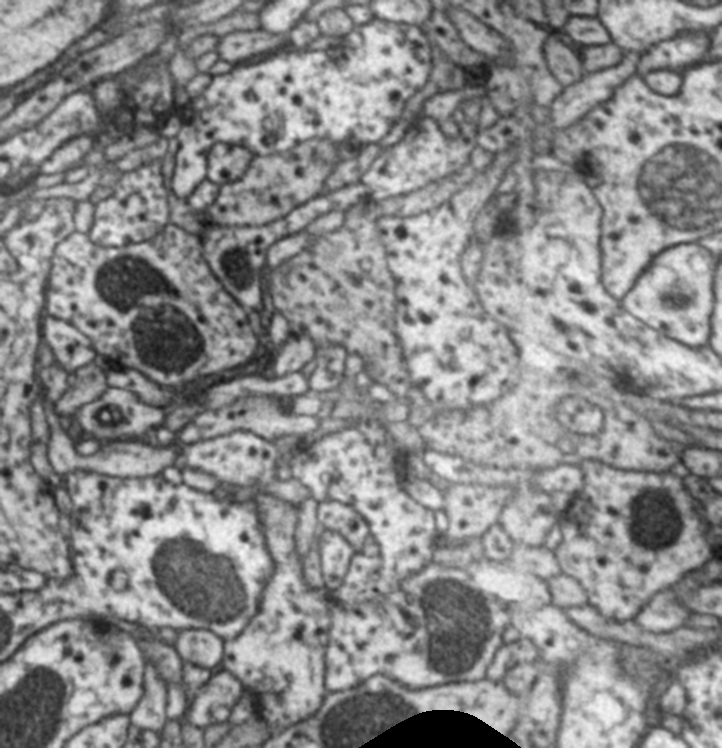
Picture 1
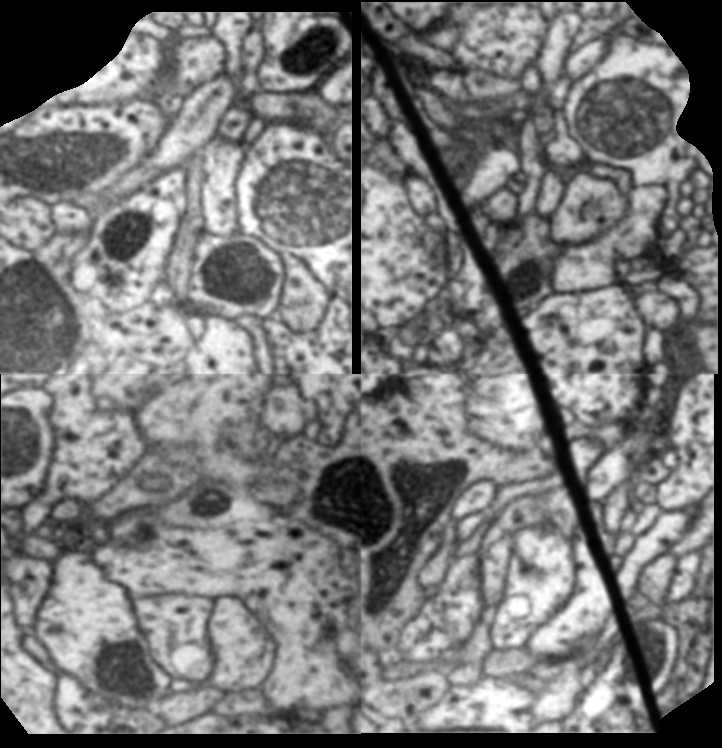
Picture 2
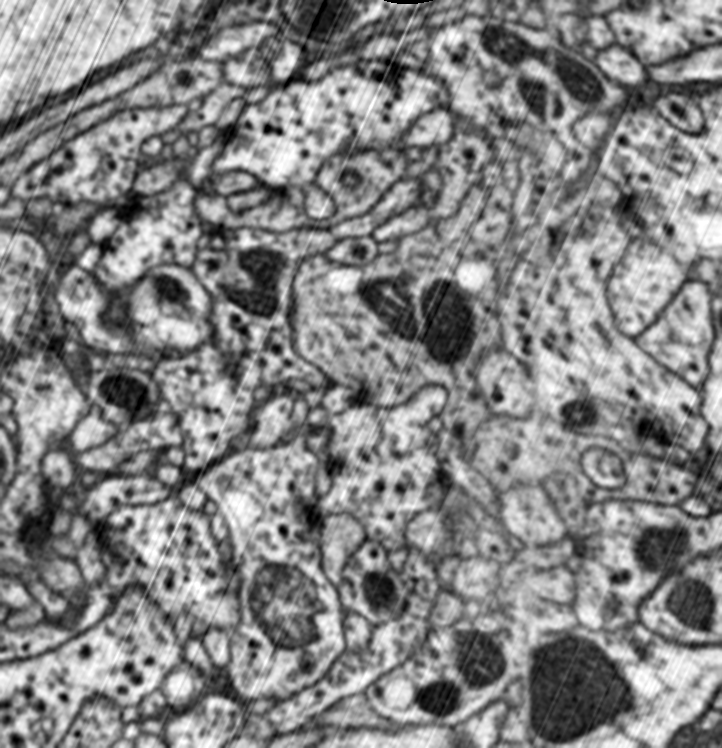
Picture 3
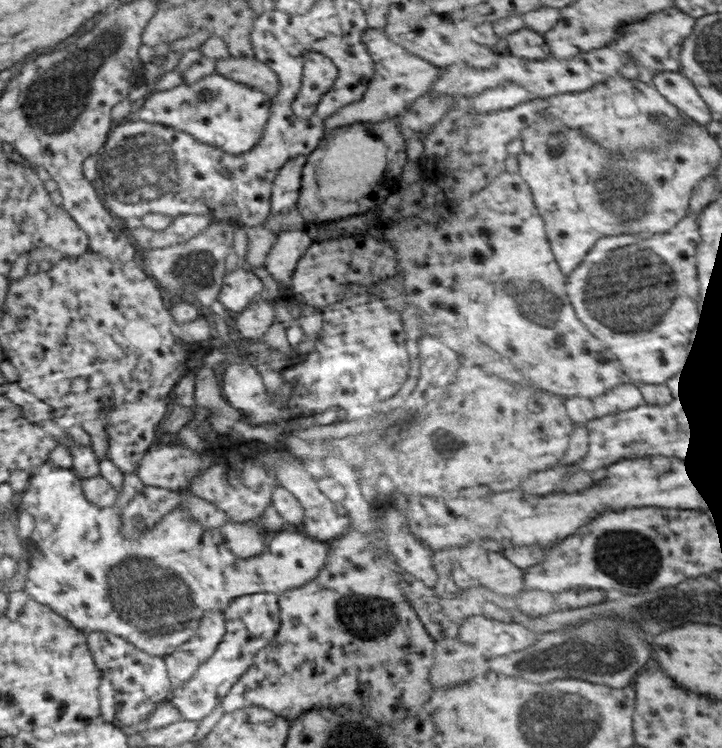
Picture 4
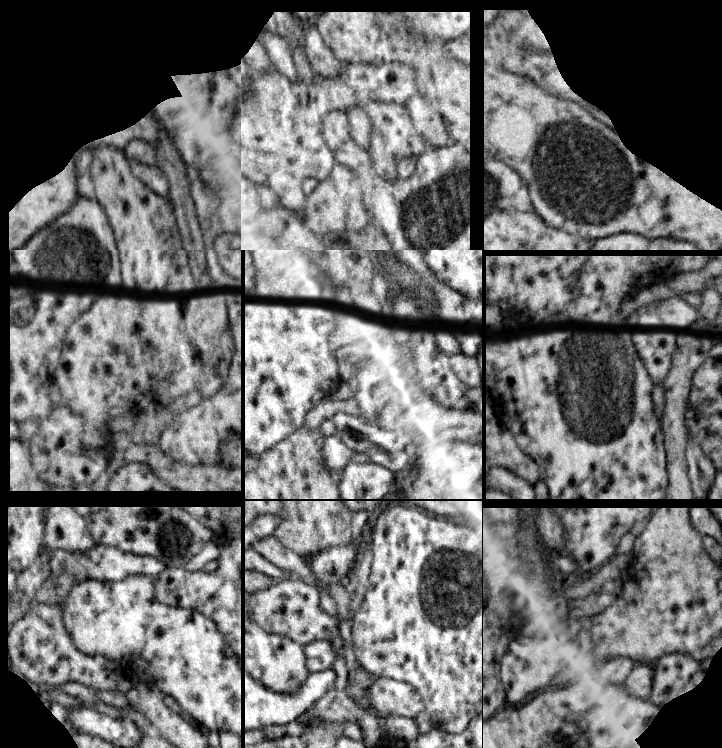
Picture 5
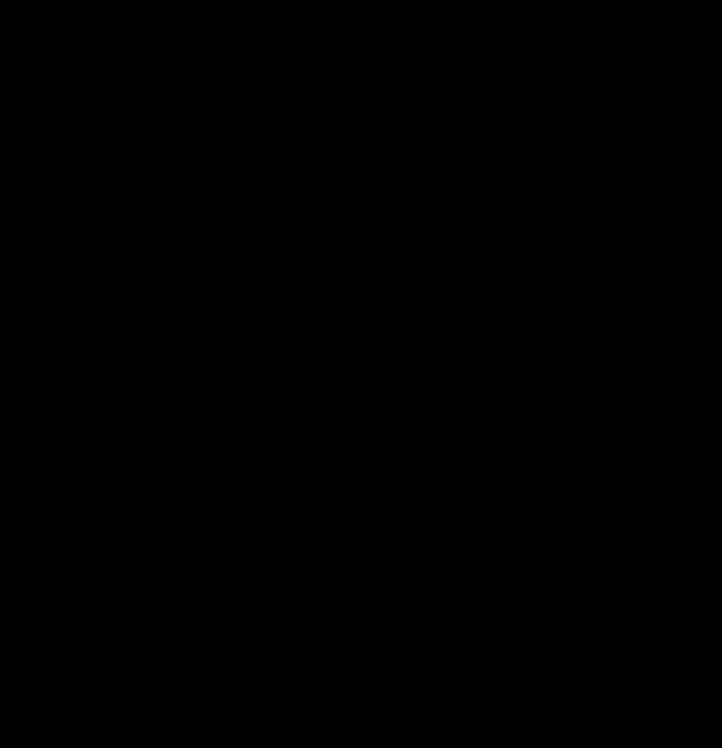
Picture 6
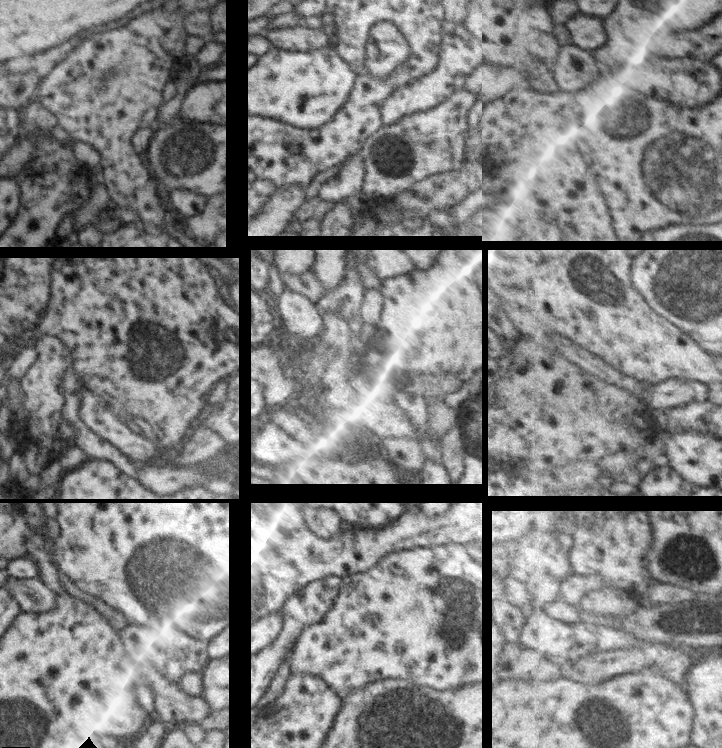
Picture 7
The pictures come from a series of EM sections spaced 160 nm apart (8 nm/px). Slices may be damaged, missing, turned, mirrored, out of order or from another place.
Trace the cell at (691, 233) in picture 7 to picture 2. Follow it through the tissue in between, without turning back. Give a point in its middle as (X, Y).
(173, 626)

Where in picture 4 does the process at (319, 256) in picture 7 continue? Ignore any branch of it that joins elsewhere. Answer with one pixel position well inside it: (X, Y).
(252, 322)

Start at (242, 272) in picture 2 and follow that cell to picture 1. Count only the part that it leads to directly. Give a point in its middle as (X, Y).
(344, 519)

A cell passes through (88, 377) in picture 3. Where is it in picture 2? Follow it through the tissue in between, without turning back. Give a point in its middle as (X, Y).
(521, 278)

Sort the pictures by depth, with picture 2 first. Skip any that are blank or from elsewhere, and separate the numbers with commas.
2, 3, 1, 5, 7, 4

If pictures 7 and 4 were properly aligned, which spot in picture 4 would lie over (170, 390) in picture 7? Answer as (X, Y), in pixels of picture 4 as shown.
(124, 397)

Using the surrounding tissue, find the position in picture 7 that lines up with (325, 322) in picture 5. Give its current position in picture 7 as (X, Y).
(453, 393)

